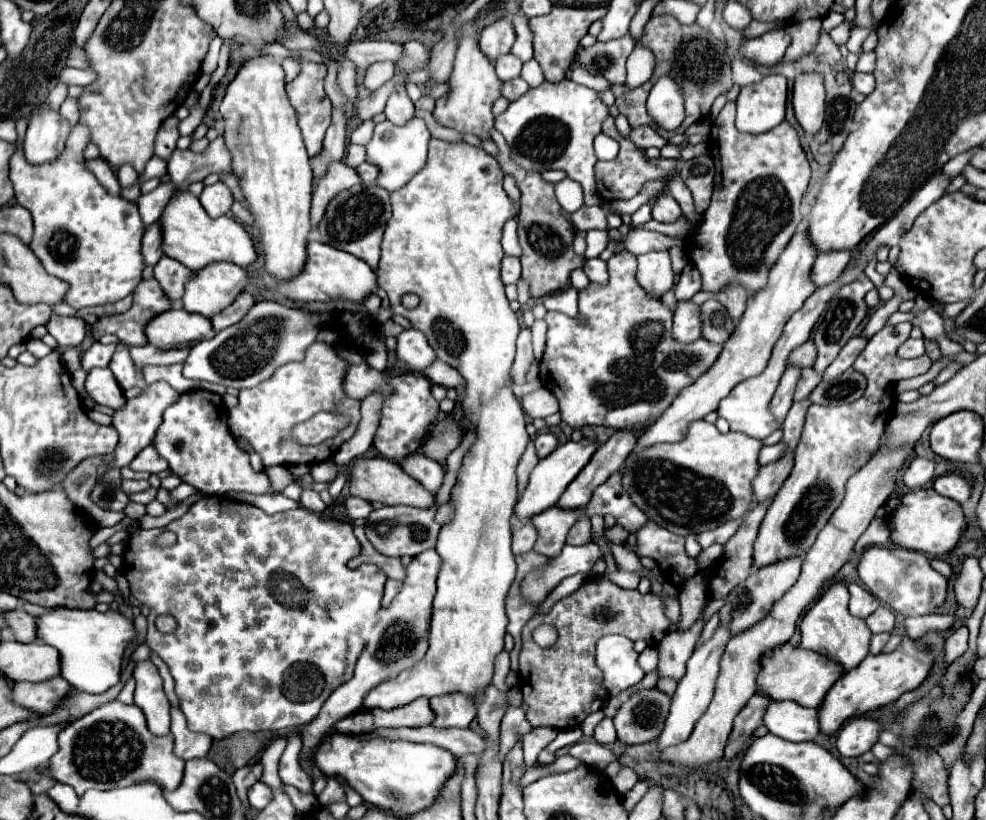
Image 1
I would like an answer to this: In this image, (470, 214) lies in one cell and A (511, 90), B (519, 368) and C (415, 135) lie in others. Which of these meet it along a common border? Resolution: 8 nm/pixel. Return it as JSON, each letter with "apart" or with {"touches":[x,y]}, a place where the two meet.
{"A":"apart","B":{"touches":[515,352]},"C":{"touches":[417,172]}}

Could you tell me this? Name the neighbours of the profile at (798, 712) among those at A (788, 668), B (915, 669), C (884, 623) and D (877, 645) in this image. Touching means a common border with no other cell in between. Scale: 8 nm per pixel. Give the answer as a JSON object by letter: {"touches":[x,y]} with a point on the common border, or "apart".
{"A":{"touches":[796,702]},"B":{"touches":[819,719]},"C":"apart","D":"apart"}

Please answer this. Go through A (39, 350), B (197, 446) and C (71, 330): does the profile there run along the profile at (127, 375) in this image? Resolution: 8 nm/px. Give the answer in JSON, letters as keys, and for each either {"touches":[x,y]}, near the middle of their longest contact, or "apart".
{"A":"apart","B":"apart","C":"apart"}

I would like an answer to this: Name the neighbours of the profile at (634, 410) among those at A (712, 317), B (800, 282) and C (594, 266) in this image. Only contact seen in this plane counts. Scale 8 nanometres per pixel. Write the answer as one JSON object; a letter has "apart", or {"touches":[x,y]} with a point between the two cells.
{"A":{"touches":[711,342]},"B":{"touches":[687,386]},"C":{"touches":[606,279]}}

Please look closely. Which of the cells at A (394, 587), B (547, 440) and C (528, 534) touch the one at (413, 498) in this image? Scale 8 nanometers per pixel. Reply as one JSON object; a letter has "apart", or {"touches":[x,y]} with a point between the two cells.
{"A":"apart","B":"apart","C":"apart"}

